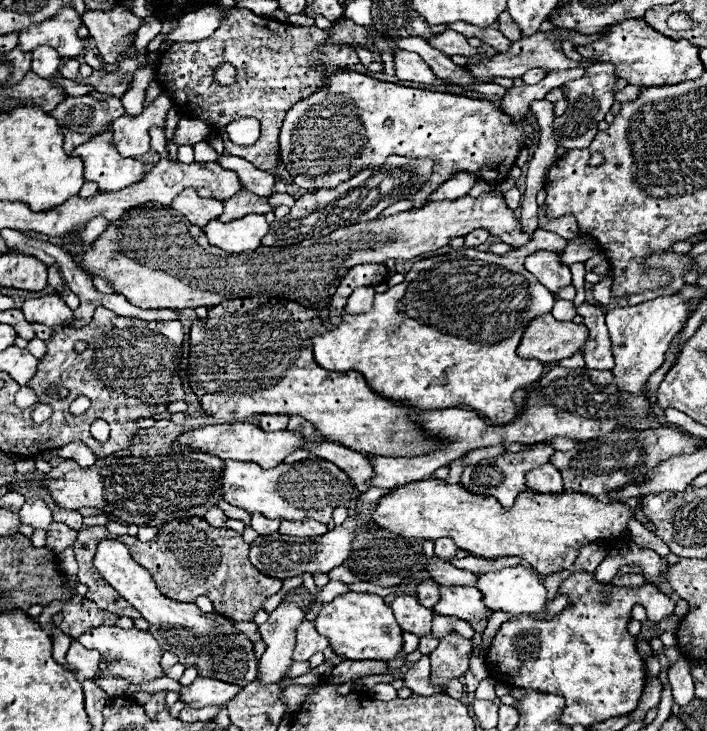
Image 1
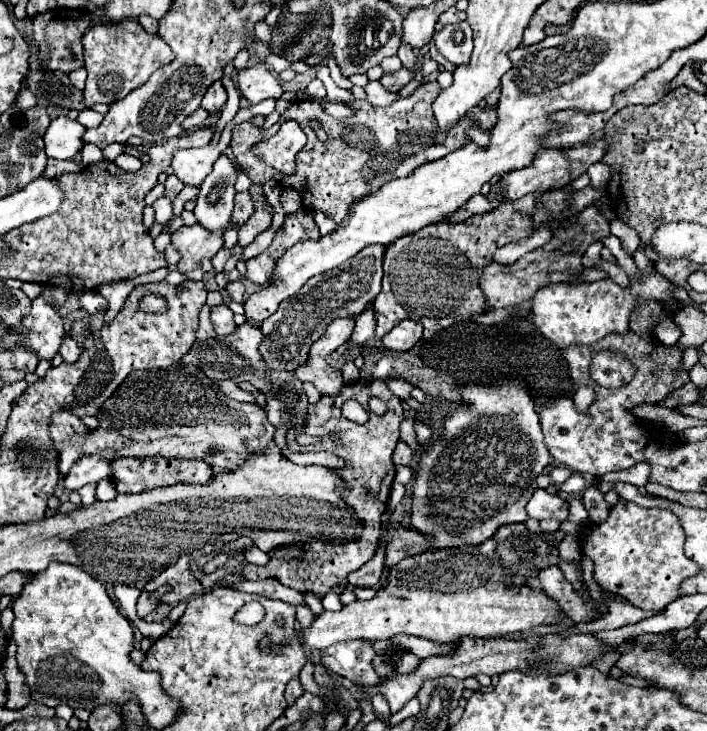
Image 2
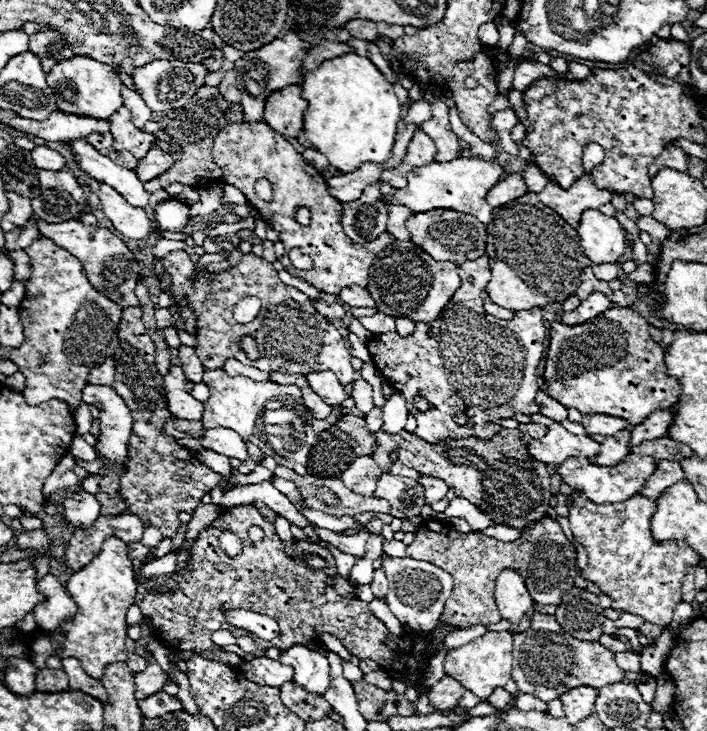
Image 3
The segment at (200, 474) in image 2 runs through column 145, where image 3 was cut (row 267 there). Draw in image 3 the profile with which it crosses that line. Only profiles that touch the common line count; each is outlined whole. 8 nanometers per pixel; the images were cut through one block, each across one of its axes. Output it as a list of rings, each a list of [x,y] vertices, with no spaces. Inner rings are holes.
[[[480,256],[476,260],[468,260],[458,264],[462,286],[456,290],[456,294],[450,298],[448,306],[444,306],[440,318],[430,324],[416,324],[416,330],[402,338],[396,332],[388,334],[378,334],[368,340],[368,350],[372,356],[374,366],[380,370],[380,374],[390,382],[394,390],[398,390],[406,402],[408,402],[408,412],[416,418],[416,436],[422,438],[424,442],[444,442],[444,440],[456,440],[456,438],[468,438],[468,436],[494,436],[500,432],[498,428],[498,418],[510,418],[518,412],[522,414],[536,414],[540,408],[534,402],[536,392],[540,390],[540,376],[538,376],[538,366],[540,360],[544,358],[544,338],[546,338],[546,326],[542,320],[542,310],[526,310],[526,312],[516,312],[512,320],[500,320],[484,312],[482,308],[482,298],[480,298],[480,288],[488,284],[490,280],[490,258]],[[414,392],[420,392],[422,396],[428,398],[432,404],[430,412],[422,414],[414,410],[412,400]],[[456,412],[466,412],[478,428],[468,428],[468,426],[456,426],[452,422],[452,416]]]

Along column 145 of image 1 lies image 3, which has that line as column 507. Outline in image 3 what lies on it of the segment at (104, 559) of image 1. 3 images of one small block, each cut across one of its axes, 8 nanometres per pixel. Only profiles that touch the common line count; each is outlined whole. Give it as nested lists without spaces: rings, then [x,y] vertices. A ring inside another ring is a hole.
[[[506,568],[498,574],[494,598],[496,598],[496,606],[502,618],[512,622],[514,634],[530,626],[532,612],[534,612],[534,606],[532,606],[534,600],[530,598],[530,592],[518,570]]]

